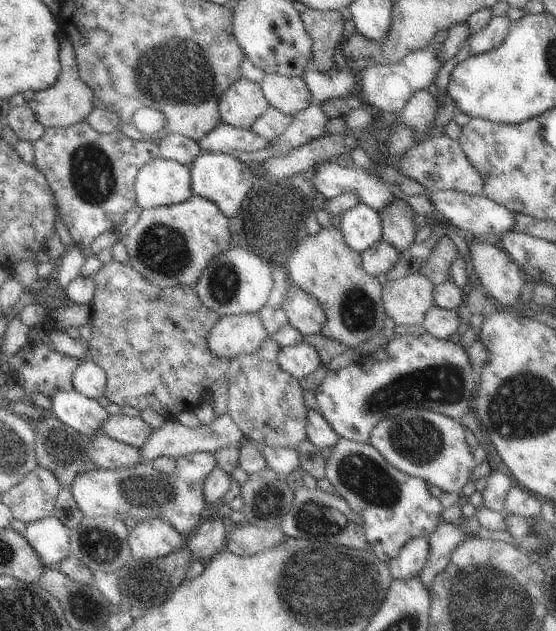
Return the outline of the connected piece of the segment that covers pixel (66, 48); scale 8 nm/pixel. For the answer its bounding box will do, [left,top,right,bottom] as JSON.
[29,26,94,129]

